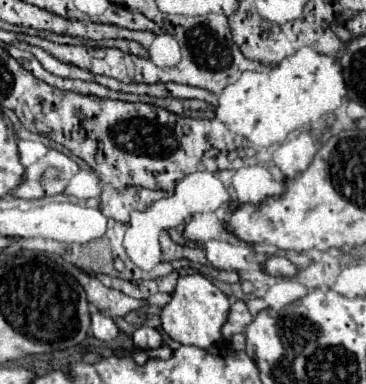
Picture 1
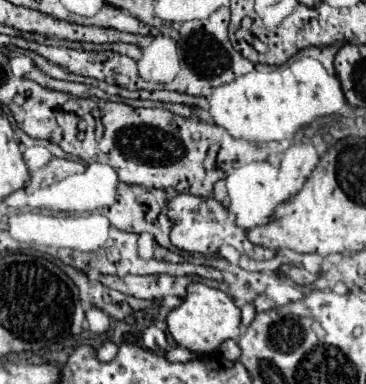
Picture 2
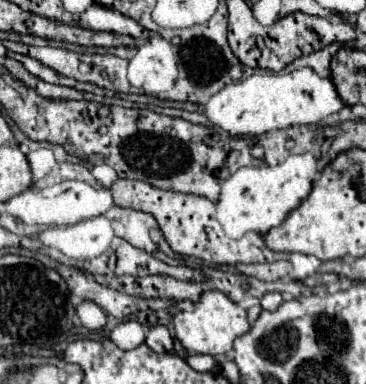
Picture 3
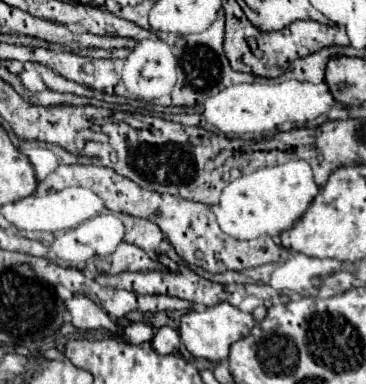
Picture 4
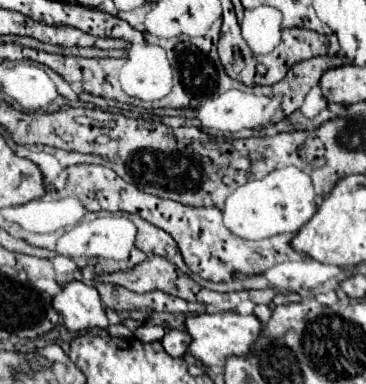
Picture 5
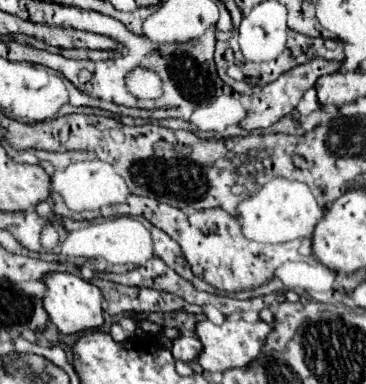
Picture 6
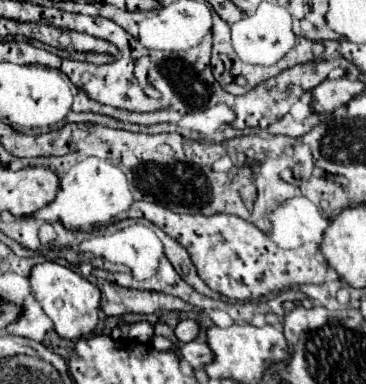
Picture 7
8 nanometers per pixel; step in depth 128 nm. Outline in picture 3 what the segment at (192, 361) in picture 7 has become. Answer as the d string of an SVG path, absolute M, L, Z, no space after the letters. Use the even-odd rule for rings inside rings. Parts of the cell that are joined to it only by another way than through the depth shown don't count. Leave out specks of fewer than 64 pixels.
M154 326L148 336L146 336L146 344L154 350L154 352L170 352L172 350L172 338L166 326Z

